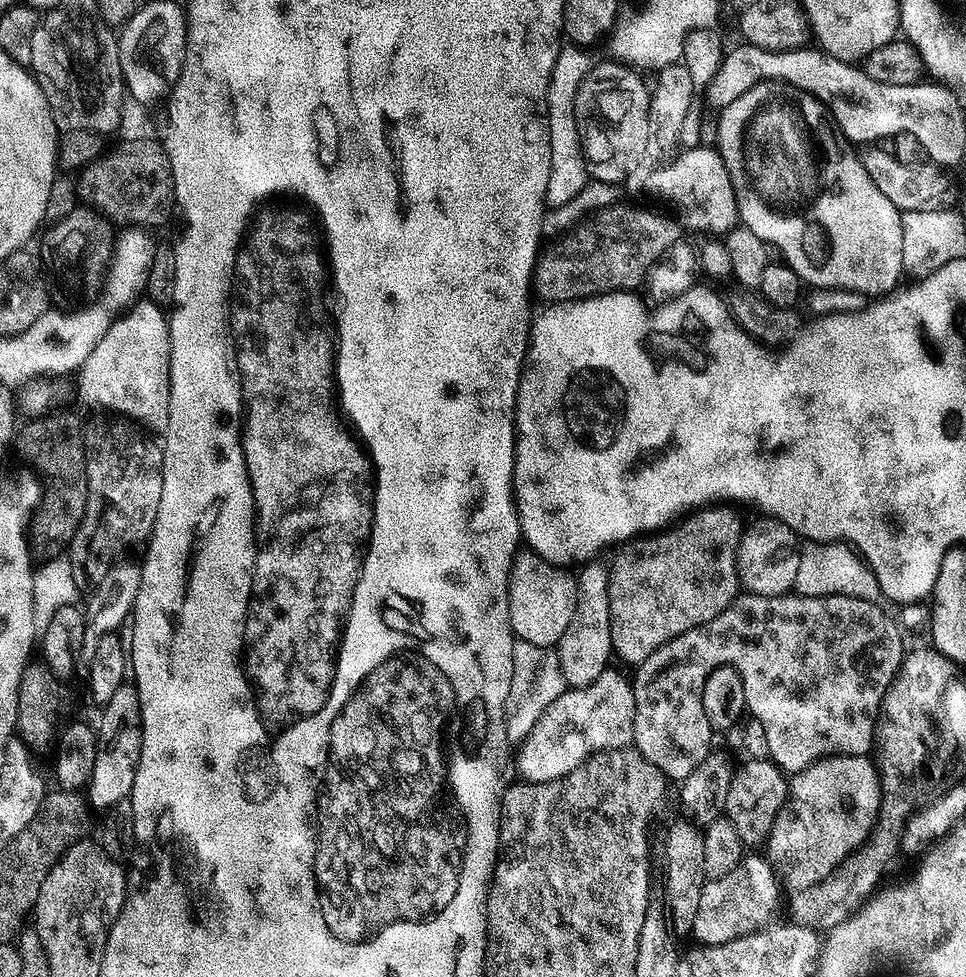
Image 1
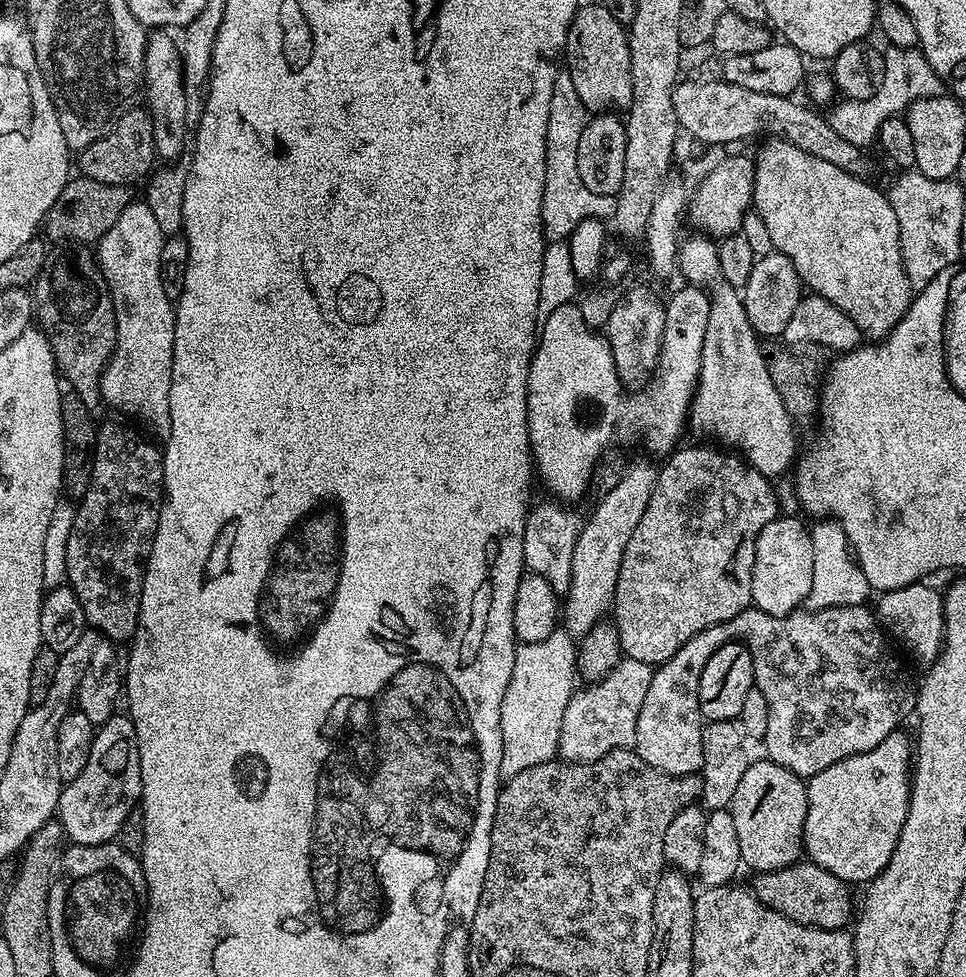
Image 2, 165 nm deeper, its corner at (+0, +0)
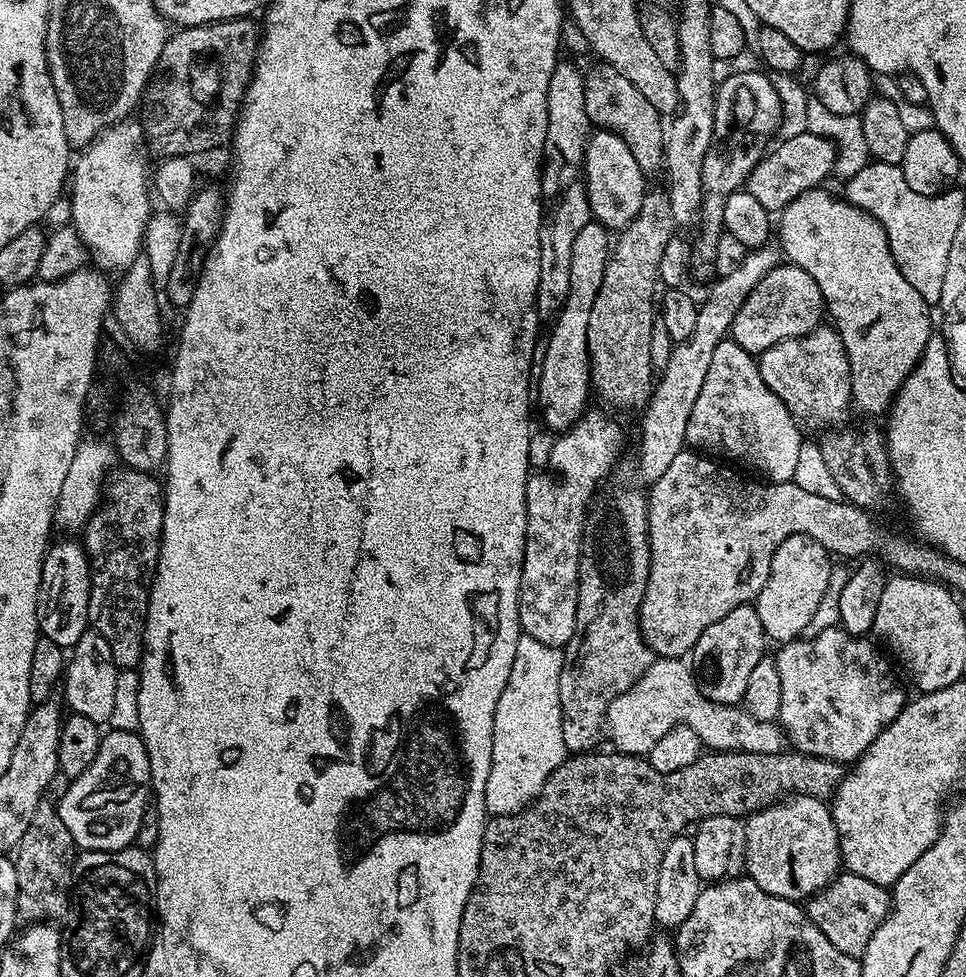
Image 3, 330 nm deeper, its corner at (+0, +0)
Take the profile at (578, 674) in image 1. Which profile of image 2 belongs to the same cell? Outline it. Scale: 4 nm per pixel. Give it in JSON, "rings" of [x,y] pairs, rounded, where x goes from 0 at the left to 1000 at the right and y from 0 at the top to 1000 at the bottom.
{"rings":[[[667,471],[656,472],[643,485],[642,492],[622,510],[613,529],[604,533],[598,555],[594,559],[590,600],[582,616],[582,639],[592,652],[604,653],[626,634],[625,625],[635,621],[644,567],[648,567],[648,555],[652,555],[673,514],[673,506],[677,506],[680,482],[680,476],[670,475]]]}

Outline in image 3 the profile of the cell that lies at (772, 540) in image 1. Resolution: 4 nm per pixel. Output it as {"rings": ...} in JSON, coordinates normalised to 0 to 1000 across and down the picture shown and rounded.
{"rings":[[[822,547],[814,551],[805,559],[805,563],[801,563],[793,600],[789,600],[781,615],[785,633],[789,633],[789,645],[796,656],[823,655],[832,648],[834,641],[839,641],[839,633],[843,633],[843,624],[847,624],[847,616],[851,616],[855,608],[862,580],[862,570],[853,562],[851,555],[843,555],[843,551],[839,551],[835,547]]]}

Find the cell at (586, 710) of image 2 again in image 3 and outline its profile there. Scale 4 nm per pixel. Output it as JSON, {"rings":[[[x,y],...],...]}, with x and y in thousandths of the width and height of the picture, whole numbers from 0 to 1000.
{"rings":[[[679,673],[652,706],[640,710],[631,719],[627,734],[627,753],[634,756],[633,765],[650,774],[670,775],[681,755],[701,743],[718,747],[730,767],[742,770],[805,770],[813,765],[814,754],[806,740],[783,737],[769,724],[761,721],[740,721],[720,701],[714,685],[704,673]]]}

